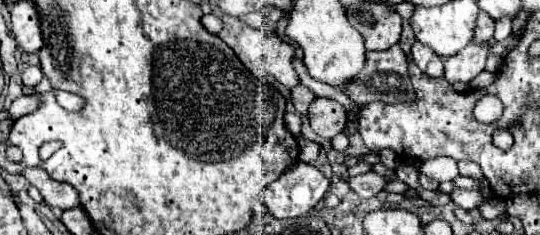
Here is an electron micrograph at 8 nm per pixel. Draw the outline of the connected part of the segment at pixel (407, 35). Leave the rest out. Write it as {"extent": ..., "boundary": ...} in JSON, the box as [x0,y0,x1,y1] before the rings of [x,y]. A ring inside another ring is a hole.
{"extent":[398,22,416,54],"boundary":[[[404,22],[404,26],[402,26],[402,38],[400,38],[400,42],[398,42],[398,46],[404,50],[404,54],[410,54],[410,48],[412,48],[414,40],[416,40],[416,38],[414,38],[414,32],[412,32],[410,24]]]}

